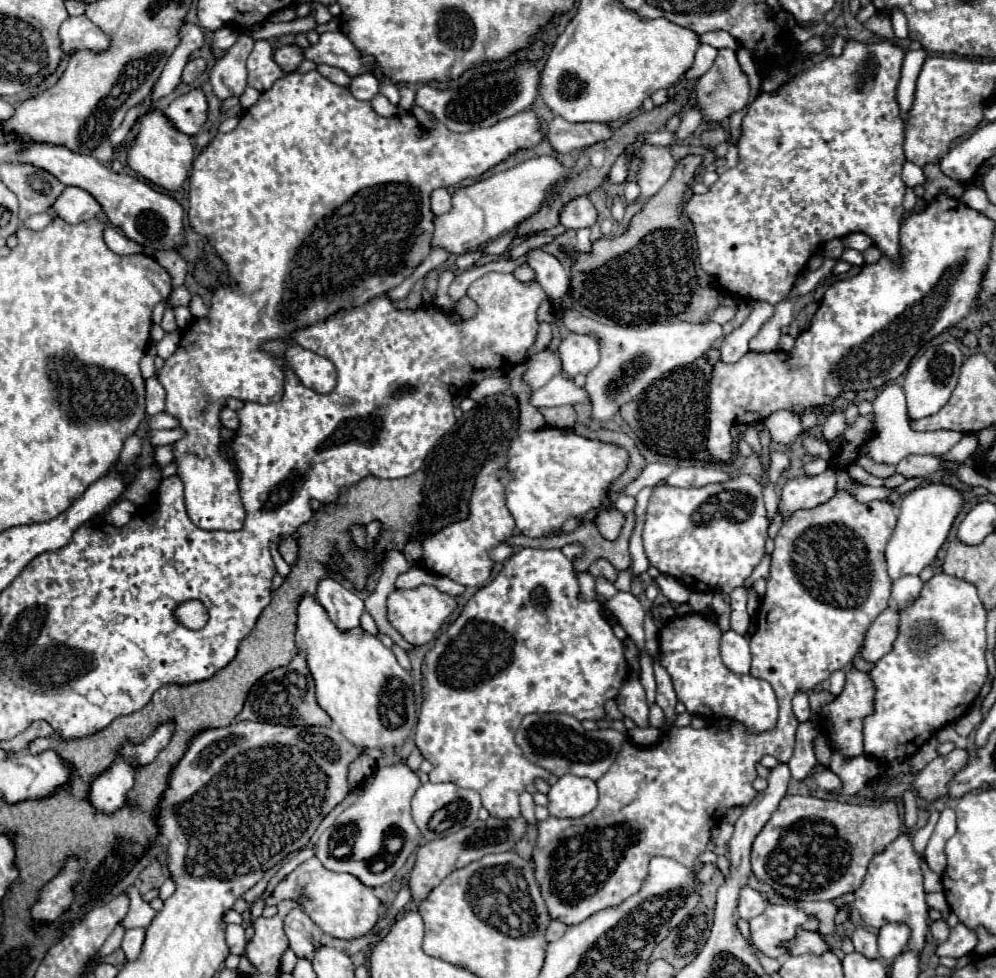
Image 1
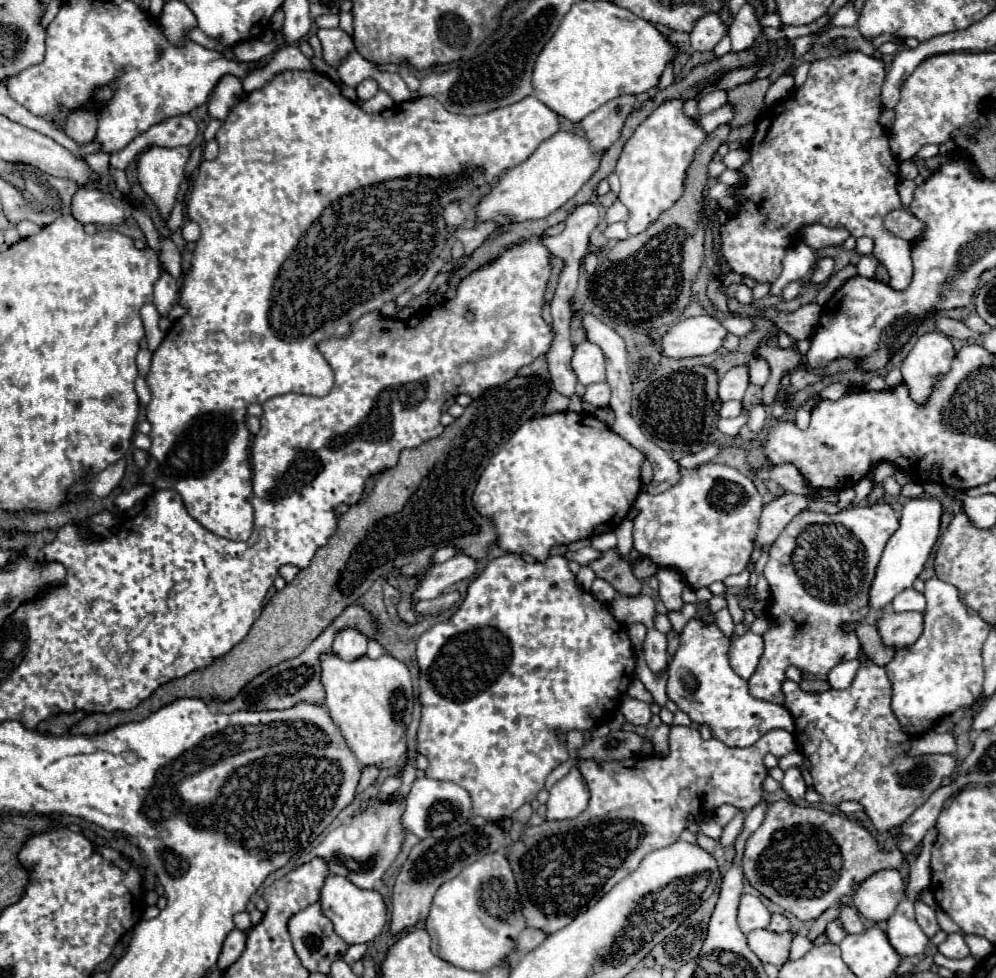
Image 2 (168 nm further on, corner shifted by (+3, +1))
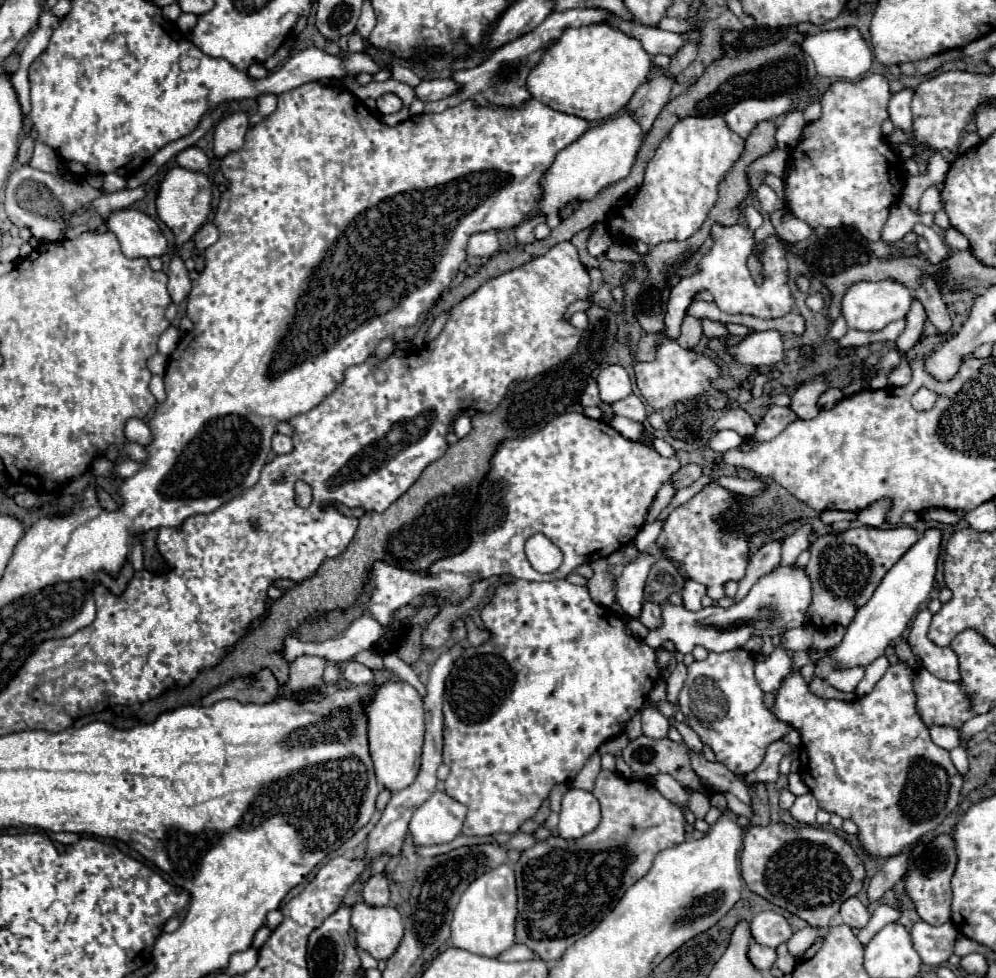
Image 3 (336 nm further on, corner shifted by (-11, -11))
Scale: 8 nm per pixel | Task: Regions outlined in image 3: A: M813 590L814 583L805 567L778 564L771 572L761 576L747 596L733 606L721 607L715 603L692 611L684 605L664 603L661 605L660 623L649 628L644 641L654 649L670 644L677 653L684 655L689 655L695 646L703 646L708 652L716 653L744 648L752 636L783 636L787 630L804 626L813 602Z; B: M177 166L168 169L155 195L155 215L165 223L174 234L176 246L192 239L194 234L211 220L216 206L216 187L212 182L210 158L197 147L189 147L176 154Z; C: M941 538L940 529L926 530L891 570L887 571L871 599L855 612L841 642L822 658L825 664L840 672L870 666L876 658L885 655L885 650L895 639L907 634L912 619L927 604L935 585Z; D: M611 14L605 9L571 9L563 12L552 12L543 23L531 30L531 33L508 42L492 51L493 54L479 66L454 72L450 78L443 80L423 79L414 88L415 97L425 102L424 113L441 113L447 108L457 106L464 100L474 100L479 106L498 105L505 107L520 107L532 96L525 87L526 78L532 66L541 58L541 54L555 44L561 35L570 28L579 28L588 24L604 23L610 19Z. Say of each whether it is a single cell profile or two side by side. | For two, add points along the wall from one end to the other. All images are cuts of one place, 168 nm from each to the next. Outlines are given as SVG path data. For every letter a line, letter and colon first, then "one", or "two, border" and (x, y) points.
A: one
B: two, border (178, 165), (185, 169), (210, 175)
C: one
D: two, border (452, 76), (461, 87), (457, 92), (447, 97), (425, 102)

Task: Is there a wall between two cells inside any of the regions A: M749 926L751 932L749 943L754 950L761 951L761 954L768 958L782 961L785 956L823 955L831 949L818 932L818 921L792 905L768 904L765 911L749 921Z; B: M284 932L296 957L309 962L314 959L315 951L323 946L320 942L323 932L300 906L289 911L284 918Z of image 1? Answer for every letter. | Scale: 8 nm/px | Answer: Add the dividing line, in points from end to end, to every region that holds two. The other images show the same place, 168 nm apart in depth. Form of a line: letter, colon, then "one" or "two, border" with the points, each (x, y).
A: two, border (817, 932), (800, 926), (795, 931), (794, 937), (781, 945), (787, 955)
B: one

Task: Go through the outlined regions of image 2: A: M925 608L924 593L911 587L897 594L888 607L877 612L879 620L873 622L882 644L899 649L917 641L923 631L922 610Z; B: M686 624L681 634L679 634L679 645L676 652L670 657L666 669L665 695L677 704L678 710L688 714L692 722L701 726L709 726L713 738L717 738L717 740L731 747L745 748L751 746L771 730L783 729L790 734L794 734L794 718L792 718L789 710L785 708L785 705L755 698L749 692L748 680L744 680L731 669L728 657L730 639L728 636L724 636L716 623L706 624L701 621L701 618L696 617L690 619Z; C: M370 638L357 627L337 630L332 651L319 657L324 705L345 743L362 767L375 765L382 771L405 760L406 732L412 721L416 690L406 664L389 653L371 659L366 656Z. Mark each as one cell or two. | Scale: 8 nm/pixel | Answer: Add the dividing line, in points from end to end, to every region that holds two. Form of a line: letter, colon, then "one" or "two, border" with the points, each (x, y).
A: two, border (888, 606), (895, 611), (921, 611)
B: one
C: two, border (331, 651), (345, 659), (353, 659), (365, 655)

